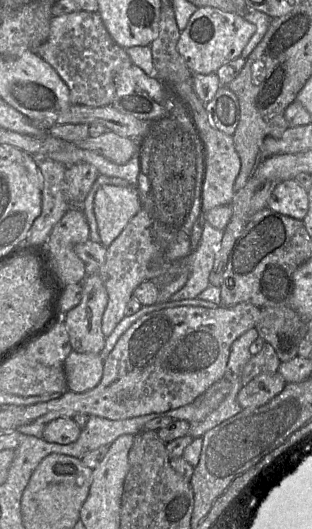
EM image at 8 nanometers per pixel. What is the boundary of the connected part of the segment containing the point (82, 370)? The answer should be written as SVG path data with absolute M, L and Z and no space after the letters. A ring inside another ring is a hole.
M71 351L63 364L68 390L83 393L93 389L102 378L103 367L99 354Z

